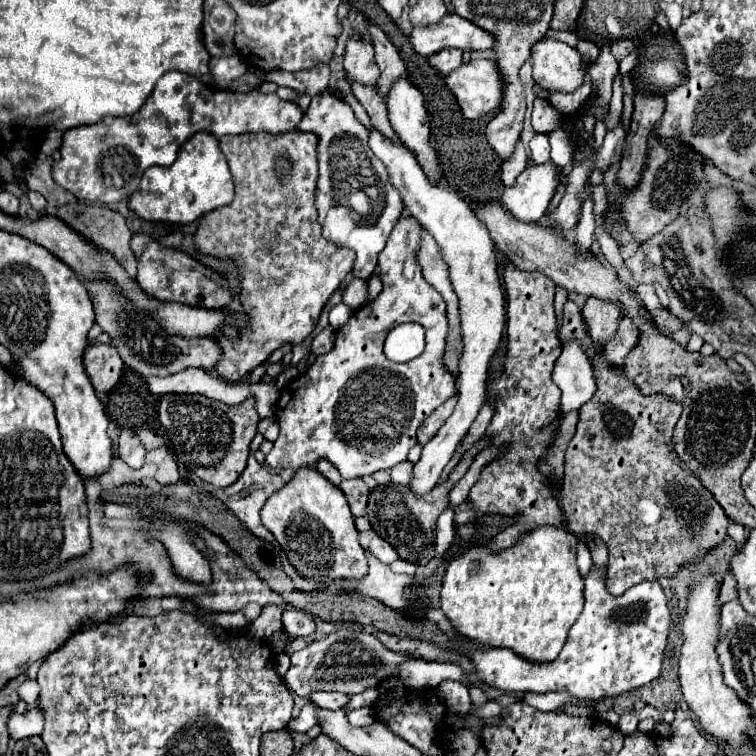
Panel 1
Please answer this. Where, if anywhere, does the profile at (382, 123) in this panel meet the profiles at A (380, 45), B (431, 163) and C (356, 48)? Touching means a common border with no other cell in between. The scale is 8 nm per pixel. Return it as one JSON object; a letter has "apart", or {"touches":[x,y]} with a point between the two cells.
{"A":{"touches":[379,93]},"B":{"touches":[390,123]},"C":{"touches":[361,82]}}

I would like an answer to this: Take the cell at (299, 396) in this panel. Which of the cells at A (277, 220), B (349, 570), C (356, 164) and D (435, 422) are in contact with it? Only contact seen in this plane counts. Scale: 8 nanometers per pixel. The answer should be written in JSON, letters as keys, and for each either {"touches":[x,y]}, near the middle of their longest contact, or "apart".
{"A":"apart","B":{"touches":[305,466]},"C":{"touches":[387,240]},"D":{"touches":[431,413]}}

